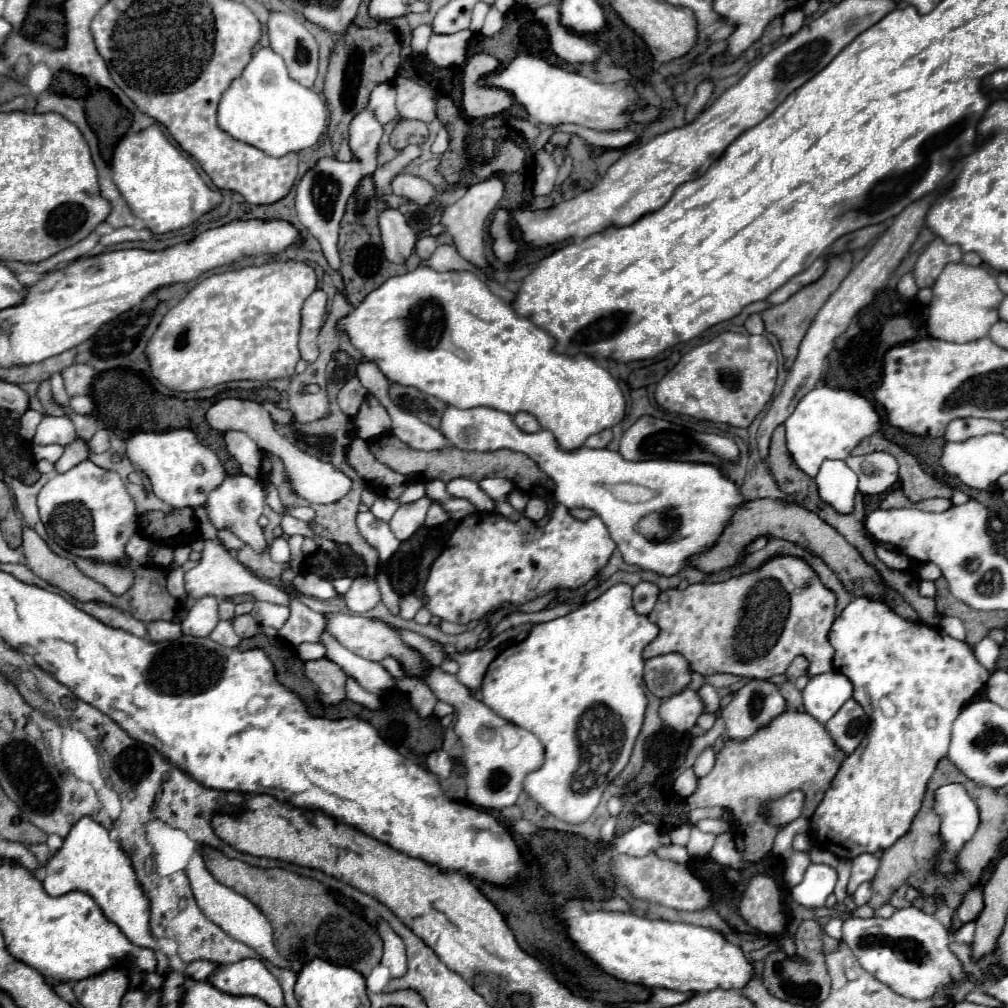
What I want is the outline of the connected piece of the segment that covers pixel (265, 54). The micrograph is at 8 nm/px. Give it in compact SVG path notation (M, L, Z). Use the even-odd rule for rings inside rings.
M272 48L254 52L244 72L232 80L218 104L218 126L224 132L274 158L314 146L322 136L326 122L326 102L314 90L292 80L282 56L272 52Z

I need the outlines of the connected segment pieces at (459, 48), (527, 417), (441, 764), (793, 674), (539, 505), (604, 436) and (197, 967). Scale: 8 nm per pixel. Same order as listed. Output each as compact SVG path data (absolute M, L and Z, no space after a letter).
M462 30L456 34L432 34L426 56L430 56L430 60L440 68L462 66L466 62L466 46L470 36L470 30Z
M520 412L514 416L514 424L524 430L524 432L538 432L540 430L540 424L538 420L532 416L532 414L526 414L526 412Z
M434 750L434 752L430 752L430 754L426 756L426 766L428 766L428 770L434 772L440 780L448 778L453 769L453 763L444 750Z
M798 656L798 658L788 666L786 676L788 676L788 680L796 680L798 676L802 676L802 674L806 674L806 672L808 672L808 660L806 660L804 656Z
M530 498L528 504L526 504L526 508L524 508L524 516L526 516L528 520L532 520L532 522L542 520L542 518L546 516L546 512L548 512L548 506L546 506L546 502L540 500L540 498Z
M604 430L604 432L600 432L600 434L590 436L584 446L586 446L586 448L606 448L606 446L610 444L610 440L612 440L612 430Z
M196 960L196 962L192 962L192 964L188 964L188 966L184 968L184 976L192 978L192 980L196 980L196 982L204 982L216 968L218 968L218 966L212 964L212 962Z

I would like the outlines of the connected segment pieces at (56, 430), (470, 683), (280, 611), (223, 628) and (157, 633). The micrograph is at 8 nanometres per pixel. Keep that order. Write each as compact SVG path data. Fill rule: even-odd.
M44 416L32 442L38 446L48 446L54 442L60 446L66 446L66 444L74 442L74 438L76 438L76 430L68 416L60 416L60 418Z
M478 648L478 650L472 650L472 652L466 652L466 654L450 654L448 658L456 660L460 664L460 672L458 672L458 680L468 686L470 690L478 690L480 684L482 684L482 678L484 678L484 672L488 670L490 662L496 658L496 650L484 650L484 648Z
M256 602L252 616L256 616L256 620L262 626L272 626L272 628L280 630L290 616L290 608L278 606L278 604L272 604L272 602Z
M220 622L220 624L214 628L214 632L210 634L210 638L212 638L214 642L218 642L218 644L222 644L222 646L230 646L230 648L234 648L234 646L240 644L240 638L238 638L238 634L234 632L234 628L232 628L230 622Z
M152 622L148 624L148 638L152 642L170 642L182 638L182 626L176 622Z

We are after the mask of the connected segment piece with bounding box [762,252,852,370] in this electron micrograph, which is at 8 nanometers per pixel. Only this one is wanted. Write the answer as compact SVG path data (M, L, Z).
M844 252L840 256L834 256L830 258L830 264L828 264L828 270L824 272L824 276L816 282L816 284L808 284L804 286L800 292L796 292L796 296L788 298L784 304L778 304L778 306L772 306L768 310L762 312L762 320L764 320L764 326L766 326L766 332L772 332L778 342L780 342L780 348L782 348L782 354L784 354L784 368L790 370L794 360L796 360L796 354L798 354L798 346L800 346L800 340L804 338L804 332L808 330L808 320L812 320L812 316L816 316L816 312L826 304L828 296L840 286L840 282L848 276L852 268L852 254L850 252Z

